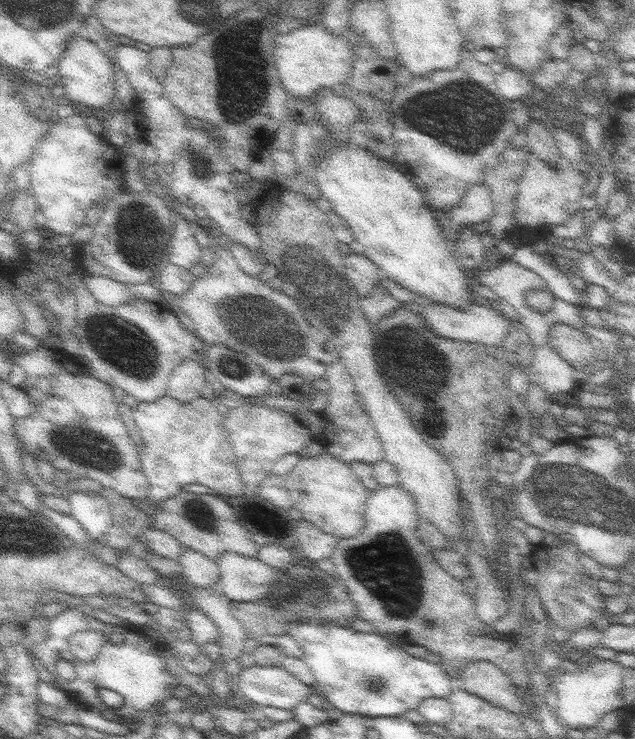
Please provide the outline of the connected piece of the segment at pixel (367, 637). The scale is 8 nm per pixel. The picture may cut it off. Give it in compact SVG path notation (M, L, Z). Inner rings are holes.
M307 620L289 624L287 636L295 640L299 650L303 652L301 662L311 670L315 682L315 694L329 700L329 704L339 710L341 714L359 714L369 718L385 718L385 716L401 716L409 710L417 710L417 706L425 698L447 698L451 690L455 690L455 684L449 680L449 676L441 670L441 666L431 660L419 660L401 650L401 644L395 646L387 638L379 634L369 634L367 630L355 632L351 628L339 628L331 624L323 624L321 620Z

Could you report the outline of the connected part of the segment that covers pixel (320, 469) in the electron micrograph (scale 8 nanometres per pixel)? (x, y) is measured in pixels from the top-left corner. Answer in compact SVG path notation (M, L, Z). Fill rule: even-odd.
M327 452L313 458L305 456L285 476L285 486L289 498L293 500L293 508L303 514L303 520L311 522L323 532L333 534L339 540L347 540L365 526L365 508L371 492L363 486L361 478L355 476L351 464Z

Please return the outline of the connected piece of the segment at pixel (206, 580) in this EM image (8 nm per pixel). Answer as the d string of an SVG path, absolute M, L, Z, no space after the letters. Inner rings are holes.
M185 548L179 564L185 580L195 588L215 588L221 582L219 564L191 548Z

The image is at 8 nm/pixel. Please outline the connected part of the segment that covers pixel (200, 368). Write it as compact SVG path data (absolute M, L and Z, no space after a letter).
M189 358L173 370L167 384L167 396L175 398L177 402L193 402L201 398L203 384L207 380L209 380L209 374L205 370L205 362Z

